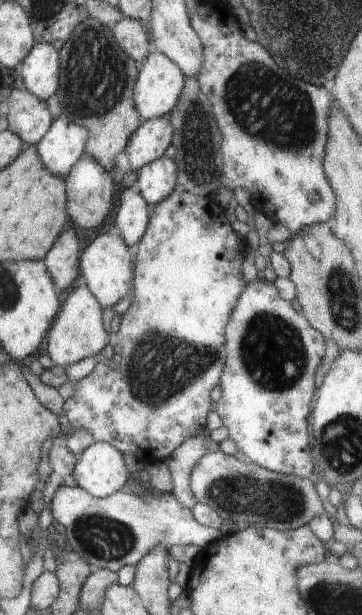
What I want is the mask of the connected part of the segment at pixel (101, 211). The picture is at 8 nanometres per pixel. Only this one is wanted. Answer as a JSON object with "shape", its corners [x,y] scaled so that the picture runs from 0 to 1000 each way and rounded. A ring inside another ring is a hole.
{"shape":[[[246,252],[218,257],[188,288],[188,345],[199,353],[196,364],[218,369],[268,369],[290,351],[307,343],[312,319],[320,311],[307,283],[265,260]]]}

